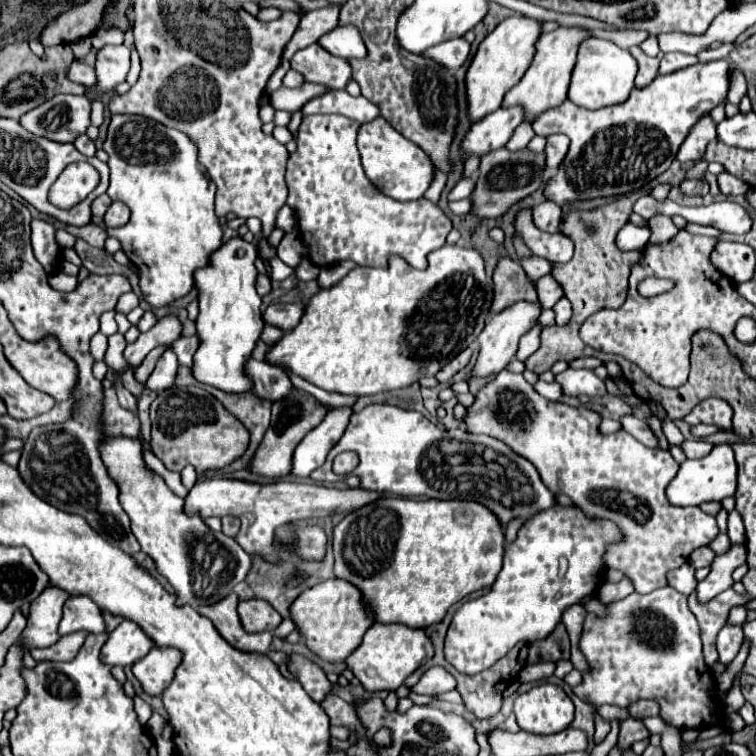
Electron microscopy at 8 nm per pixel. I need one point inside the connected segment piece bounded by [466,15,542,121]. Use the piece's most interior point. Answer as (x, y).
(504, 56)

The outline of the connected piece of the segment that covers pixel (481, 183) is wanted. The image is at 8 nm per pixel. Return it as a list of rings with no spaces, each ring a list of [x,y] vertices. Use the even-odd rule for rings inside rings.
[[[502,147],[482,155],[482,163],[480,163],[482,173],[472,193],[472,203],[474,203],[472,211],[478,217],[502,217],[512,205],[516,205],[518,201],[522,201],[524,197],[532,195],[536,189],[542,187],[544,167],[546,167],[544,153],[532,153],[528,147],[516,153]]]

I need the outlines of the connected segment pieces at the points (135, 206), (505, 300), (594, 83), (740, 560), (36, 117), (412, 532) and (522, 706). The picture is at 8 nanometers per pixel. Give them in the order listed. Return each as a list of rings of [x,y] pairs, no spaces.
[[[114,115],[104,151],[110,155],[108,195],[112,201],[122,201],[130,209],[130,221],[121,228],[106,228],[106,233],[122,243],[122,251],[138,267],[138,285],[144,301],[152,309],[172,305],[194,289],[194,271],[206,267],[210,255],[222,245],[222,227],[214,208],[216,186],[208,181],[204,167],[198,163],[198,147],[188,135],[176,129],[164,129],[164,125],[140,115]]]
[[[502,259],[494,271],[494,303],[492,311],[500,313],[516,301],[536,303],[538,295],[528,281],[524,269],[514,259]]]
[[[590,37],[588,41],[584,41],[584,45],[580,45],[576,69],[572,71],[568,99],[586,109],[602,109],[602,107],[624,103],[630,91],[634,89],[636,71],[638,71],[638,65],[636,65],[636,59],[630,55],[630,51],[618,47],[608,39]]]
[[[732,543],[730,549],[722,555],[716,555],[714,563],[712,563],[712,571],[710,575],[698,583],[696,587],[696,599],[700,603],[706,603],[710,599],[714,599],[718,593],[726,591],[732,587],[732,571],[740,565],[746,563],[746,547],[744,543]]]
[[[56,95],[26,113],[20,123],[34,135],[70,143],[90,127],[90,101],[86,95]]]
[[[382,495],[378,501],[350,511],[334,527],[334,573],[350,581],[376,611],[380,623],[402,623],[424,629],[440,623],[446,611],[462,597],[494,583],[502,569],[504,529],[494,513],[476,501],[414,501],[394,495]]]
[[[538,685],[514,701],[516,723],[528,733],[560,733],[574,721],[574,703],[558,685]]]

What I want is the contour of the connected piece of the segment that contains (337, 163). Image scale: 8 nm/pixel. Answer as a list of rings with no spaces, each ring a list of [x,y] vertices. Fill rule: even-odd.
[[[312,115],[304,117],[298,127],[298,149],[288,159],[286,185],[288,201],[286,205],[294,209],[300,229],[300,239],[308,245],[308,259],[318,267],[328,267],[336,261],[350,259],[364,267],[384,267],[386,257],[396,253],[402,255],[412,267],[426,269],[428,253],[440,249],[452,231],[452,221],[442,213],[442,209],[428,199],[420,201],[396,201],[380,193],[370,179],[364,175],[360,165],[360,155],[356,149],[356,133],[360,123],[342,115]]]

